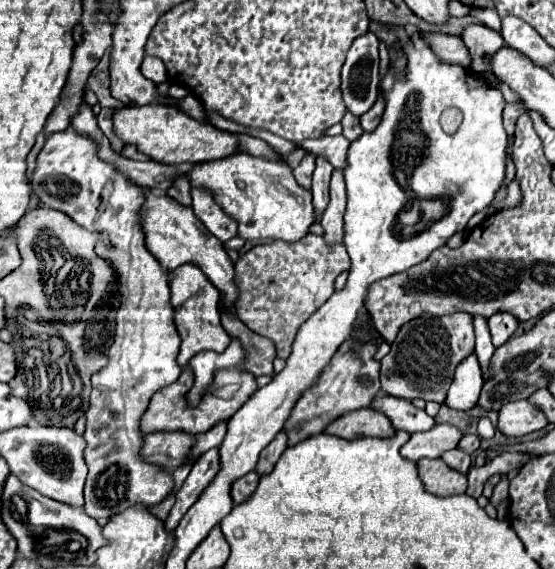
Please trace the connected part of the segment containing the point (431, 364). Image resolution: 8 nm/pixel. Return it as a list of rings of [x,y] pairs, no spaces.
[[[450,314],[450,316],[440,316],[440,318],[414,318],[412,322],[404,324],[398,338],[390,346],[390,352],[382,358],[380,362],[380,382],[382,390],[390,396],[404,398],[404,400],[414,400],[422,398],[426,402],[438,402],[444,404],[446,392],[454,380],[454,370],[456,366],[468,358],[468,354],[474,352],[474,326],[472,326],[472,316],[470,314]]]

